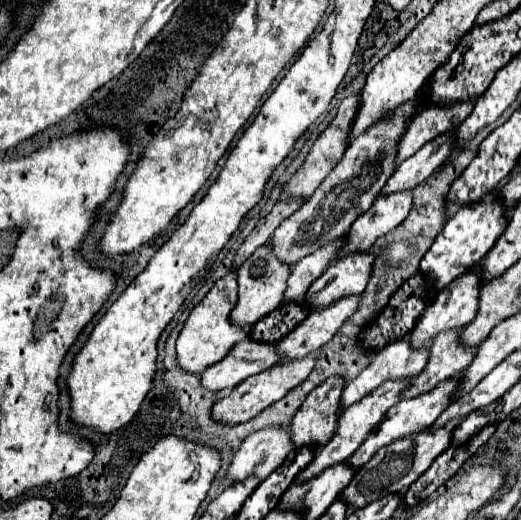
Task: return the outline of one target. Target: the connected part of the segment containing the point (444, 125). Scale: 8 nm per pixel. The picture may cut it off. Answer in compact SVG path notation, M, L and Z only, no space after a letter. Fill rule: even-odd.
M456 103L456 107L428 107L428 111L416 115L400 141L398 161L412 157L424 143L460 125L472 113L472 107L474 103Z

